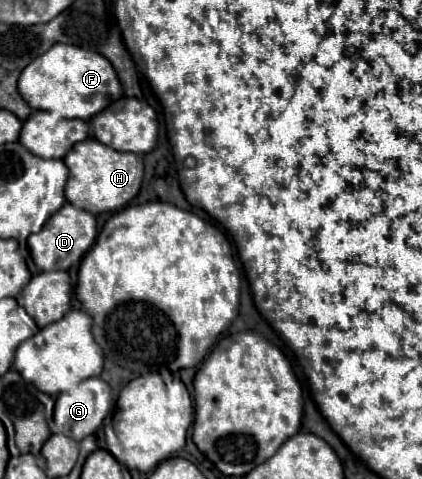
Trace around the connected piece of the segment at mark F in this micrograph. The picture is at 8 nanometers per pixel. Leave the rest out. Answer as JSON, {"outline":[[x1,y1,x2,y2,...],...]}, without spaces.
{"outline":[[54,45,24,67,18,79,18,93,32,109,52,111,64,119,90,121,112,101,122,97,122,85,118,83,112,63,104,55,76,45]]}

